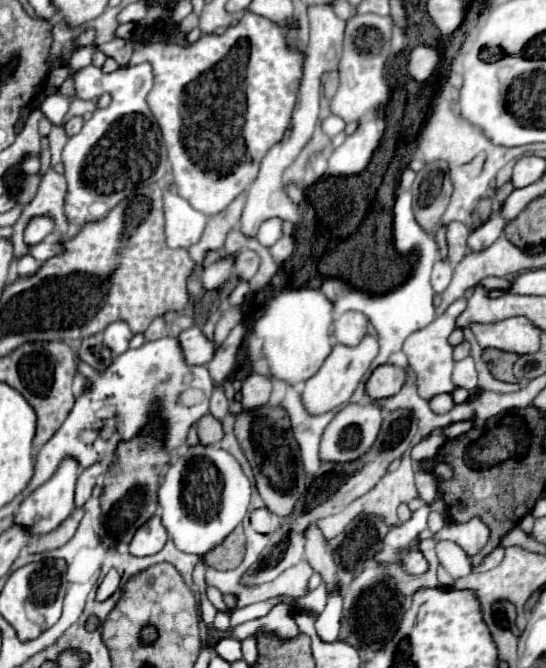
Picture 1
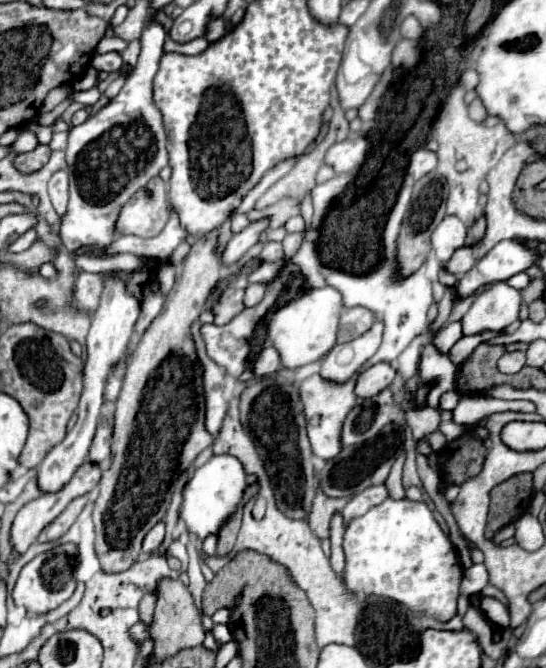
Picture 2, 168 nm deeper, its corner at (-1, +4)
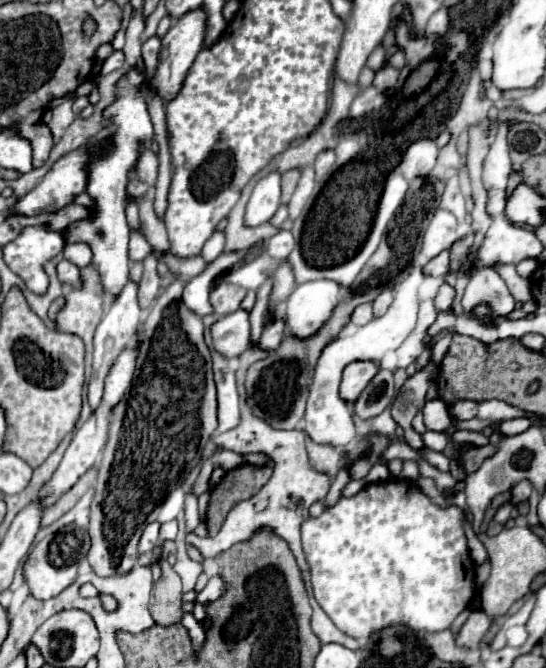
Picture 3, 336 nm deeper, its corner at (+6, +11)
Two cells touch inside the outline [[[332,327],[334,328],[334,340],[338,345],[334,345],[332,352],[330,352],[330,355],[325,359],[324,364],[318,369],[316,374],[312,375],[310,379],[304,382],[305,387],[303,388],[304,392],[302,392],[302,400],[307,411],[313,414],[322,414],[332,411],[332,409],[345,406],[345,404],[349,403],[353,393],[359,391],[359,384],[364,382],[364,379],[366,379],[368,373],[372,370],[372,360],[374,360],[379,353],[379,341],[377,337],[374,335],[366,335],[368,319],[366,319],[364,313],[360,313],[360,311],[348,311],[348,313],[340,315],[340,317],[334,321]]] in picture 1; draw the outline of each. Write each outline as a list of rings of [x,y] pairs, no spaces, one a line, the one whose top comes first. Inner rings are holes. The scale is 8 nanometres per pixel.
[[[348,311],[344,315],[340,315],[334,325],[332,325],[334,340],[338,344],[354,347],[360,343],[361,339],[366,335],[366,327],[368,327],[368,319],[364,313],[360,311]]]
[[[365,335],[360,343],[354,347],[342,344],[334,345],[322,367],[304,382],[302,400],[307,411],[313,414],[322,414],[349,403],[353,393],[359,391],[359,384],[364,382],[372,370],[372,360],[378,353],[379,341],[374,335]]]

